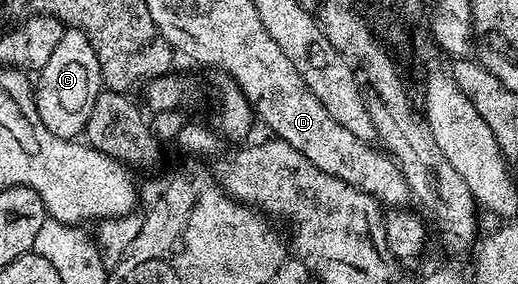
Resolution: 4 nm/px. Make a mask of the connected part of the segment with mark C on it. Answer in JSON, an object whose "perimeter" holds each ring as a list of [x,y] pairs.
{"perimeter":[[[68,27],[49,62],[38,69],[37,76],[39,84],[37,80],[34,85],[35,105],[41,122],[45,122],[47,129],[62,140],[82,137],[87,131],[89,114],[93,114],[93,106],[105,88],[97,54],[87,35],[80,28]]]}

